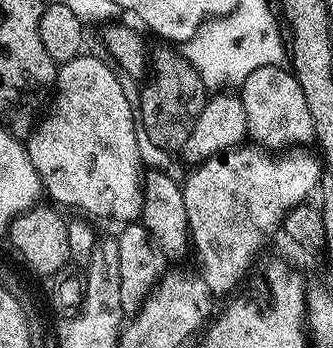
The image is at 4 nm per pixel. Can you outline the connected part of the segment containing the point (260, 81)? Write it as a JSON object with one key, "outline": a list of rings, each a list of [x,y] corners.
{"outline":[[[286,66],[257,68],[249,73],[241,84],[241,98],[245,105],[247,134],[256,144],[268,149],[287,149],[292,145],[307,145],[315,139],[313,113],[309,113],[301,85]]]}

